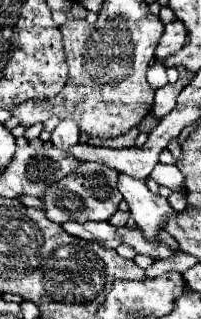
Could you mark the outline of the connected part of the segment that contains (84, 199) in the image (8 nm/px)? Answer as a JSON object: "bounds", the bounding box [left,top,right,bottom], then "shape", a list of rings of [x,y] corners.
{"bounds":[43,163,123,225],"shape":[[[81,163],[79,169],[75,169],[75,173],[59,181],[59,185],[51,185],[47,197],[43,197],[43,203],[47,207],[47,217],[59,225],[67,221],[77,221],[77,223],[107,221],[119,209],[119,203],[123,199],[117,189],[117,177],[119,173],[107,169],[107,165]]]}

